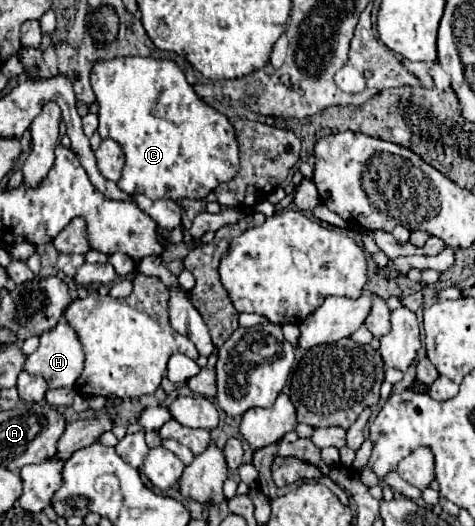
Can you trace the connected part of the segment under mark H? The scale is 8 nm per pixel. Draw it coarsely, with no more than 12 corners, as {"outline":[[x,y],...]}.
{"outline":[[66,320],[40,336],[24,370],[48,388],[74,386],[82,344]]}

